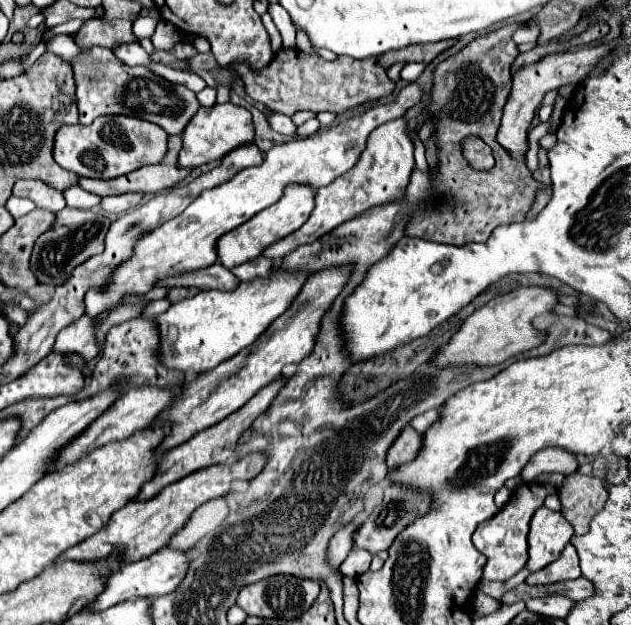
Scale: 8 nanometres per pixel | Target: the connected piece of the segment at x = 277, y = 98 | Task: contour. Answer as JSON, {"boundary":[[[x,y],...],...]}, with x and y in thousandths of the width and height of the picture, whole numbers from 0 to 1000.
{"boundary":[[[445,80],[414,115],[398,115],[391,102],[376,102],[372,112],[382,118],[388,144],[404,163],[414,163],[426,176],[455,186],[464,186],[474,176],[521,176],[531,182],[544,182],[572,166],[613,157],[626,141],[626,131],[613,125],[610,109],[597,106],[594,93],[556,96],[550,90],[540,90],[528,99],[518,99],[474,80]]]}

